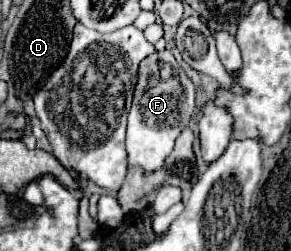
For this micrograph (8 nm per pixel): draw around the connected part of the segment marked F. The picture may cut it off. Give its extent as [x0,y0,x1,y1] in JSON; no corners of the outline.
[126,51,194,175]

